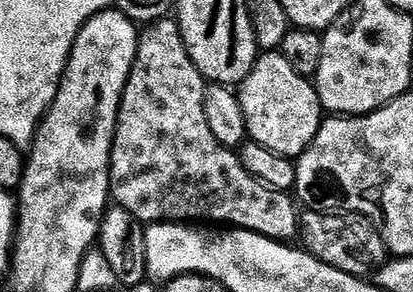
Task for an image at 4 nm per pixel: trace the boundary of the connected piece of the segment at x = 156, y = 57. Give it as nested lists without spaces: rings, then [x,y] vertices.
[[[164,19],[162,21],[150,22],[140,32],[139,46],[137,47],[137,59],[131,68],[129,79],[125,83],[123,98],[119,104],[119,114],[115,124],[115,138],[111,144],[111,191],[110,196],[118,208],[129,211],[138,221],[144,223],[154,223],[157,221],[174,221],[176,223],[218,223],[223,227],[234,227],[237,229],[248,229],[254,233],[265,235],[274,241],[291,243],[300,236],[301,233],[301,209],[296,198],[291,193],[282,193],[276,189],[270,189],[267,185],[262,185],[239,161],[239,154],[236,150],[226,149],[209,131],[209,123],[205,119],[205,79],[197,71],[193,59],[189,59],[189,51],[183,42],[183,36],[179,30],[178,20]]]

